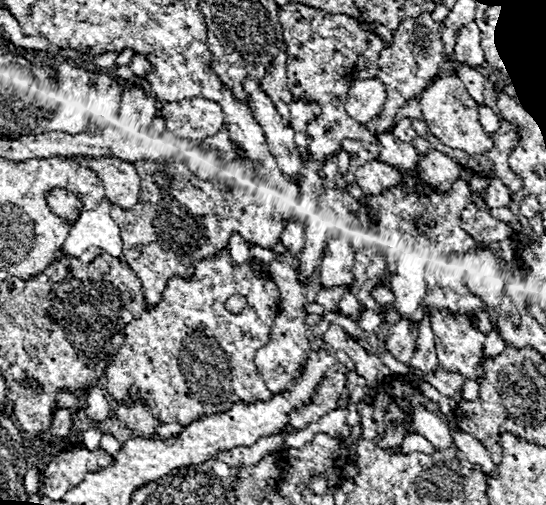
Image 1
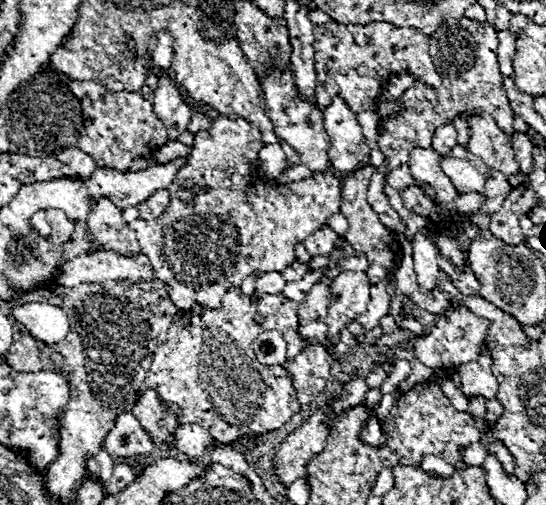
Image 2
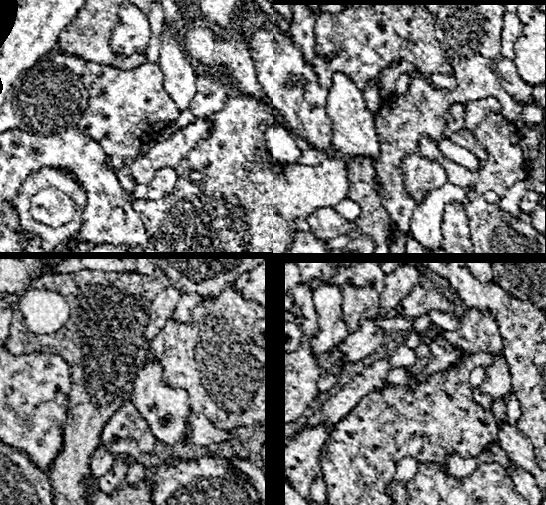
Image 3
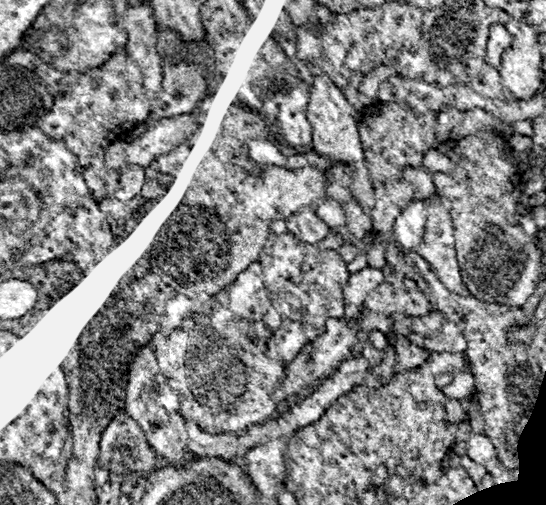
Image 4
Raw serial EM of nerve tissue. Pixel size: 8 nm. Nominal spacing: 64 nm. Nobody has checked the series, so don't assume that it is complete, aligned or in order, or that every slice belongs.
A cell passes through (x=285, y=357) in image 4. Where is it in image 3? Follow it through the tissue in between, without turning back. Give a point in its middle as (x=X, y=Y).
(x=328, y=301)

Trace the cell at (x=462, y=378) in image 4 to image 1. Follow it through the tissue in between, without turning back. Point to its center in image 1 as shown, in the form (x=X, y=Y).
(x=459, y=346)

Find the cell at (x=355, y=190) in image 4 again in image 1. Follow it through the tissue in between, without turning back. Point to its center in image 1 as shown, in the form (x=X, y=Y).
(x=301, y=113)

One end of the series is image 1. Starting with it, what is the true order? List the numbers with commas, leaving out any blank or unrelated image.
1, 2, 3, 4

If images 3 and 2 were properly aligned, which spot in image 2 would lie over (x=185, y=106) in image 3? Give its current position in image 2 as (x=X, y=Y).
(x=180, y=126)

